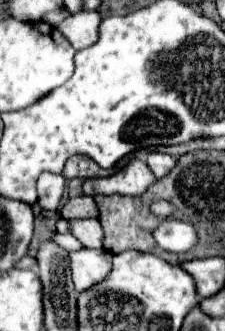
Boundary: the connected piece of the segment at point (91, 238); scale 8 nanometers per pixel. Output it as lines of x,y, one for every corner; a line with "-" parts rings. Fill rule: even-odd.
66,219
70,225
70,233
82,241
84,247
100,249
102,247
102,227
98,219

